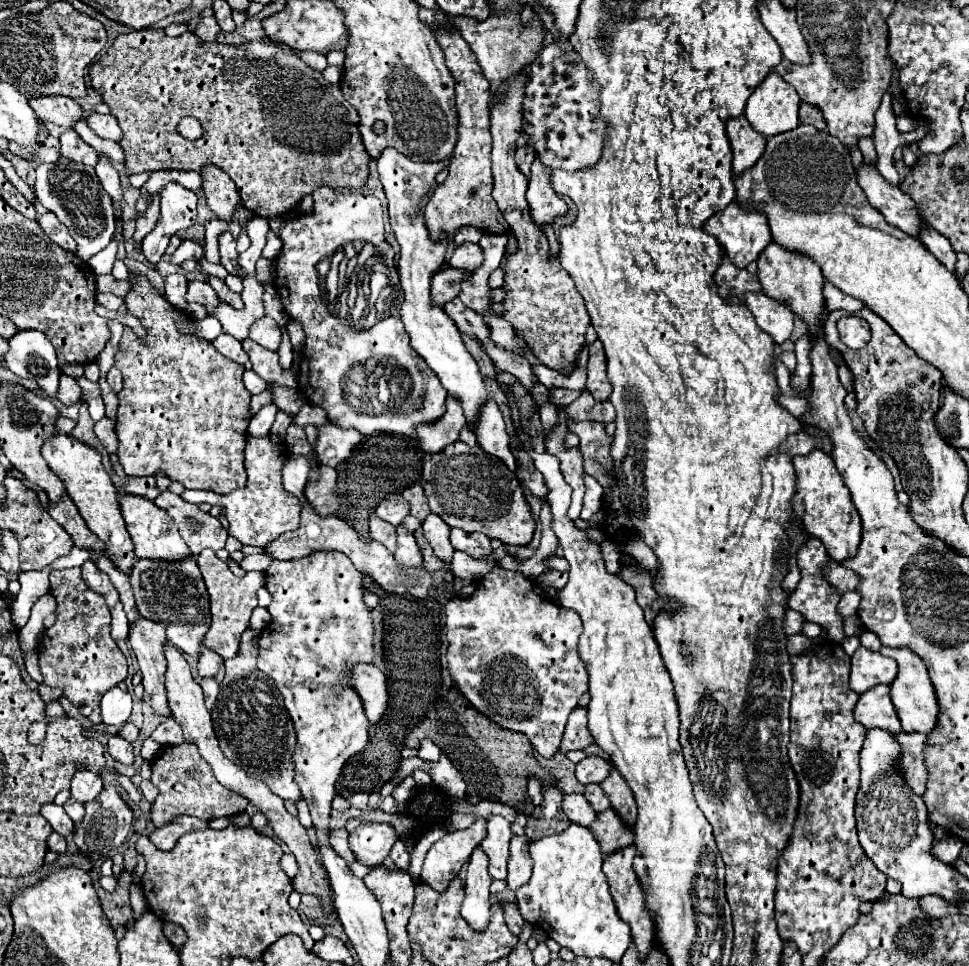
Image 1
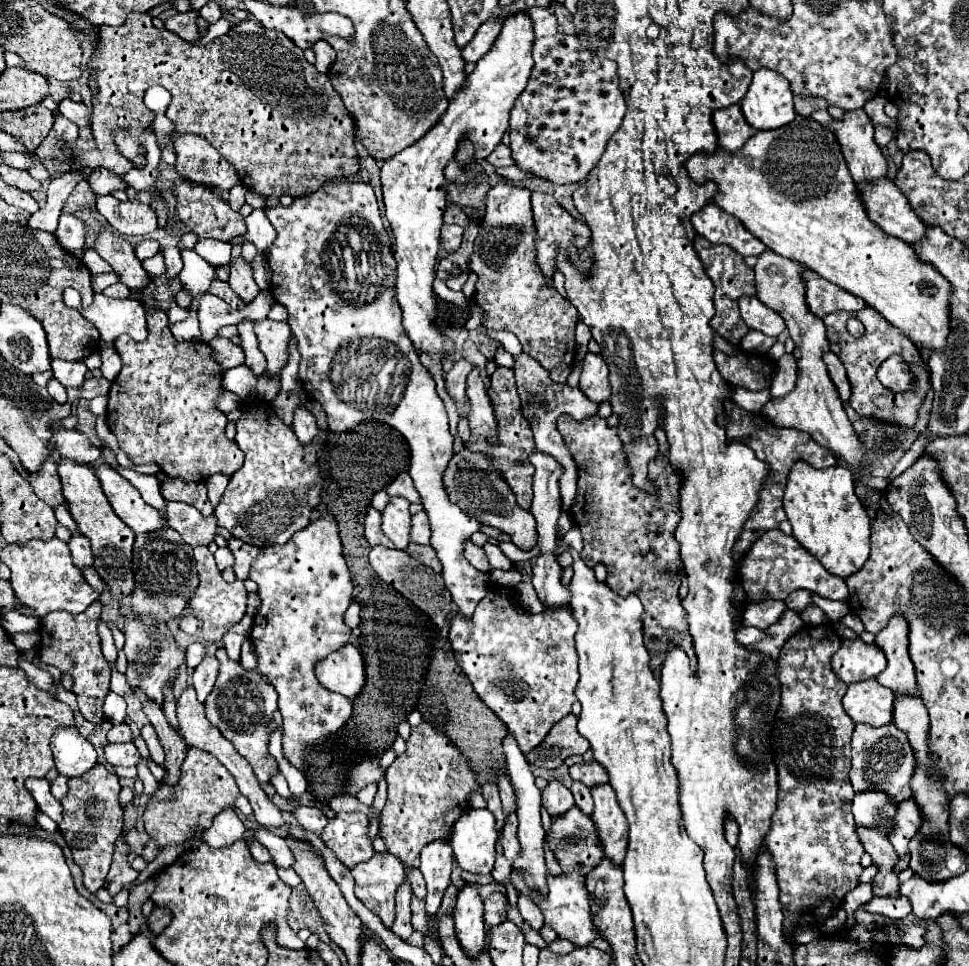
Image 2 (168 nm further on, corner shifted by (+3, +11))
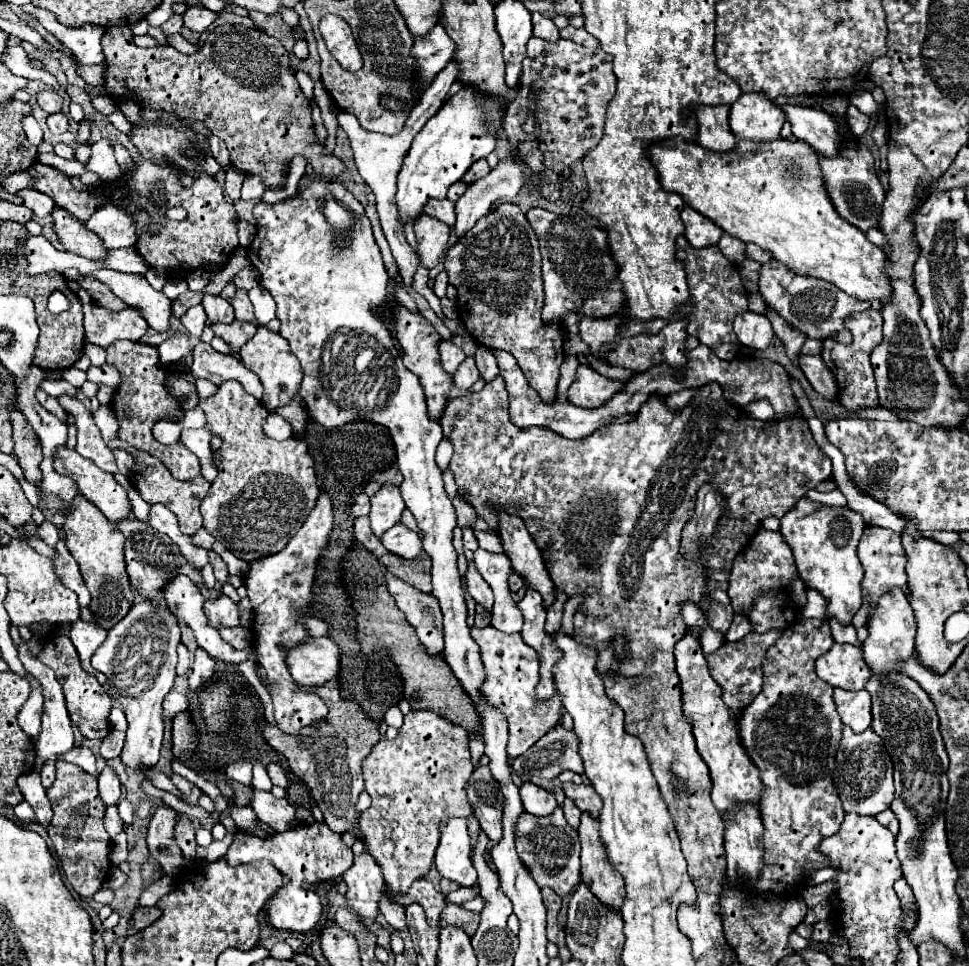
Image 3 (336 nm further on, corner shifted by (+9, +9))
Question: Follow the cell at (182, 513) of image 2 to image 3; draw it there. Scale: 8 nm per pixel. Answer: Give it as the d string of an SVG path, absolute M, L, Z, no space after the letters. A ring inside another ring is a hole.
M201 527L201 531L197 531L197 533L191 537L191 543L195 543L197 547L203 547L203 549L211 549L213 543L215 543L215 539L211 537L211 533L209 533L205 527Z

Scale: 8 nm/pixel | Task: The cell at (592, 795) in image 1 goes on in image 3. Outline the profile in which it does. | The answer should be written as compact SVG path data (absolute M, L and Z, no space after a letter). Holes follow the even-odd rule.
M565 799L565 801L563 801L563 813L565 813L567 823L569 823L573 829L577 829L577 827L579 827L581 811L579 811L579 807L575 807L575 803L571 803L571 799Z

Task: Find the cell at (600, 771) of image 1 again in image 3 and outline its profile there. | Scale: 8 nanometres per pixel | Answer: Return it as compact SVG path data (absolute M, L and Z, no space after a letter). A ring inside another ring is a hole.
M563 783L563 791L567 797L571 797L575 801L575 805L581 811L589 811L591 815L599 815L599 807L601 807L601 799L597 795L597 791L591 785L577 785L577 783Z

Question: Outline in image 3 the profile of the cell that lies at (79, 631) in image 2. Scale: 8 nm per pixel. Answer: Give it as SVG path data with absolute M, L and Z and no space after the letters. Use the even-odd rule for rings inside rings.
M63 623L63 625L57 627L57 633L45 643L43 651L39 653L39 661L55 671L55 675L57 675L59 683L63 685L63 691L65 691L69 717L79 727L83 737L87 737L87 739L103 739L109 733L107 717L109 717L109 709L111 709L113 701L105 693L101 683L95 679L95 675L81 667L77 649L75 649L75 645L71 643L71 637L69 637L69 629L71 629L69 623Z

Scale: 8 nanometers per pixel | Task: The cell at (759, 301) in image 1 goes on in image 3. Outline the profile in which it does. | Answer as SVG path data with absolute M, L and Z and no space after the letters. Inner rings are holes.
M743 311L735 317L733 329L739 337L739 341L747 347L755 349L767 349L771 339L773 339L773 327L771 321L765 315L753 313L753 311Z

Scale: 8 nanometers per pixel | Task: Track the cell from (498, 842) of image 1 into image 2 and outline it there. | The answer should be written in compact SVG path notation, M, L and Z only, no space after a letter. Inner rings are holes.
M467 809L453 827L453 861L469 873L491 873L495 861L495 817L489 809Z

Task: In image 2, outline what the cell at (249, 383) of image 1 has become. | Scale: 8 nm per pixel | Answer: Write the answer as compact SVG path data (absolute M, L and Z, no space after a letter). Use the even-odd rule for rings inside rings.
M239 365L237 369L229 369L223 375L223 389L231 391L235 395L239 395L241 401L249 401L257 395L255 385L257 385L257 377L249 371L247 365Z

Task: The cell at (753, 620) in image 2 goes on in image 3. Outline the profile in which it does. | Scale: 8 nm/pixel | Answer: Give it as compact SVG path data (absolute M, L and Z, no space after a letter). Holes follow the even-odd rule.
M735 615L733 627L729 627L729 631L725 633L725 639L737 641L737 639L745 637L749 631L751 631L751 619L747 619L747 615Z

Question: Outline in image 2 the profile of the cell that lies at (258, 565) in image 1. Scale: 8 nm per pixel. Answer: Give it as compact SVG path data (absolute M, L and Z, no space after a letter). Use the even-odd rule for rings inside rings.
M228 547L218 548L218 550L214 553L214 557L220 571L233 566L234 557Z

